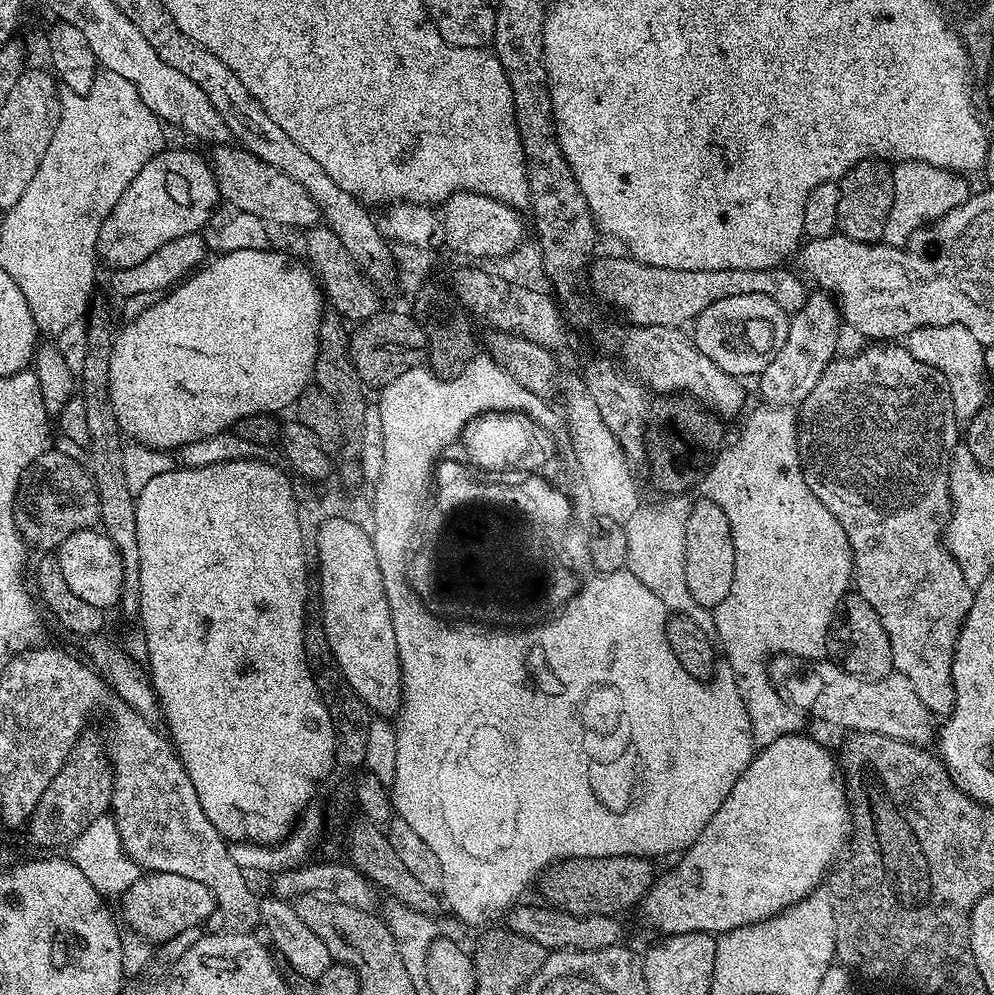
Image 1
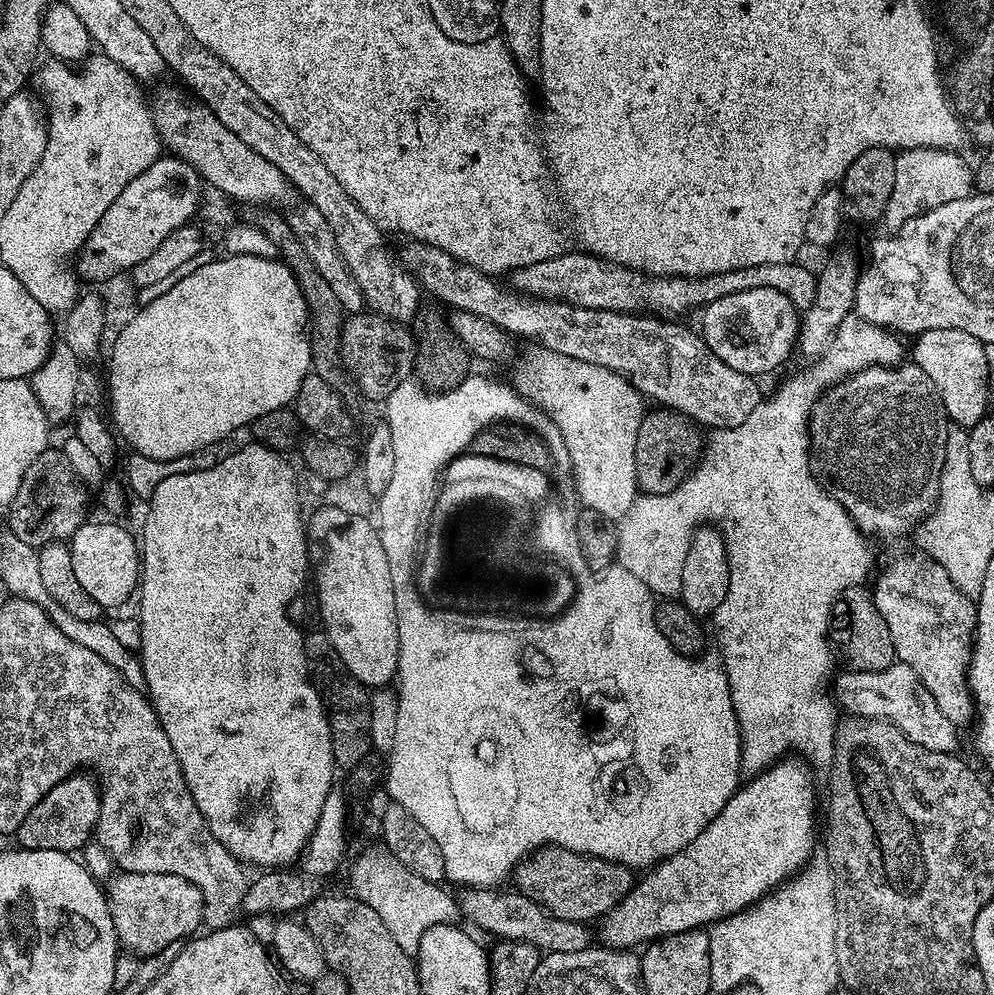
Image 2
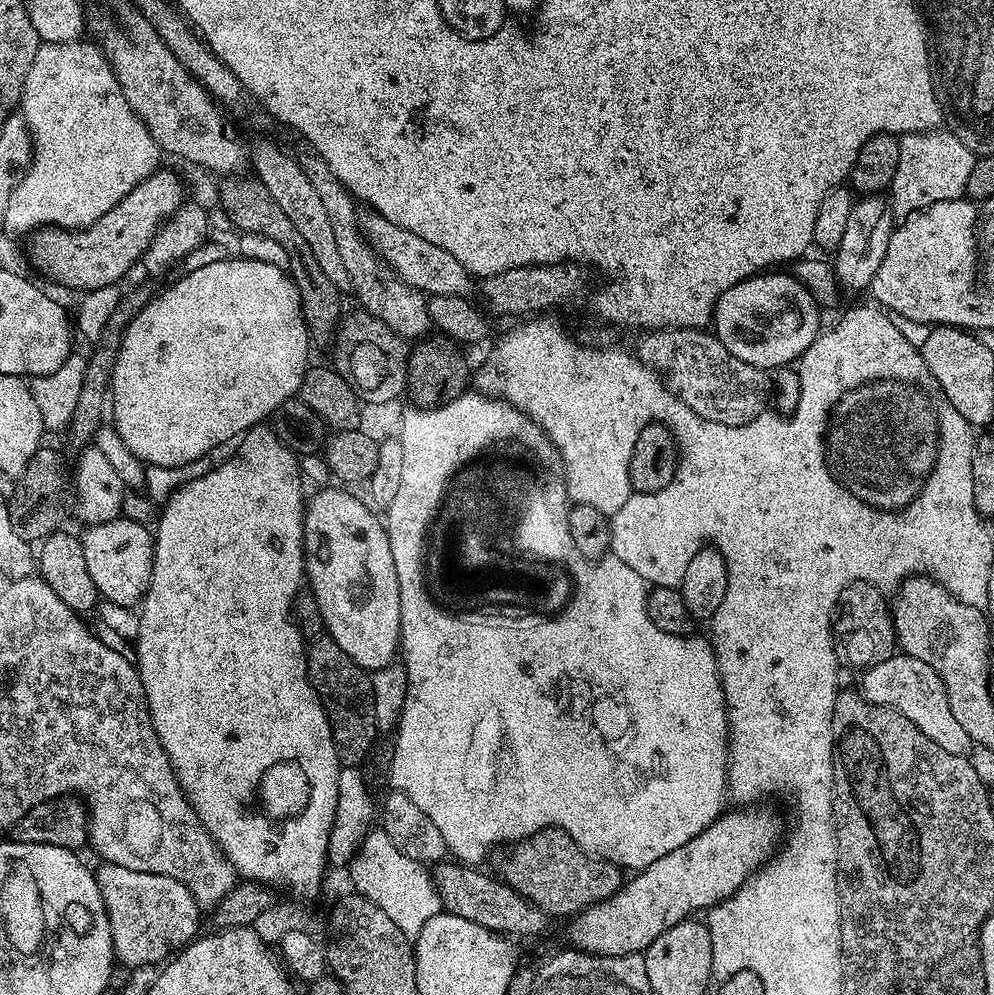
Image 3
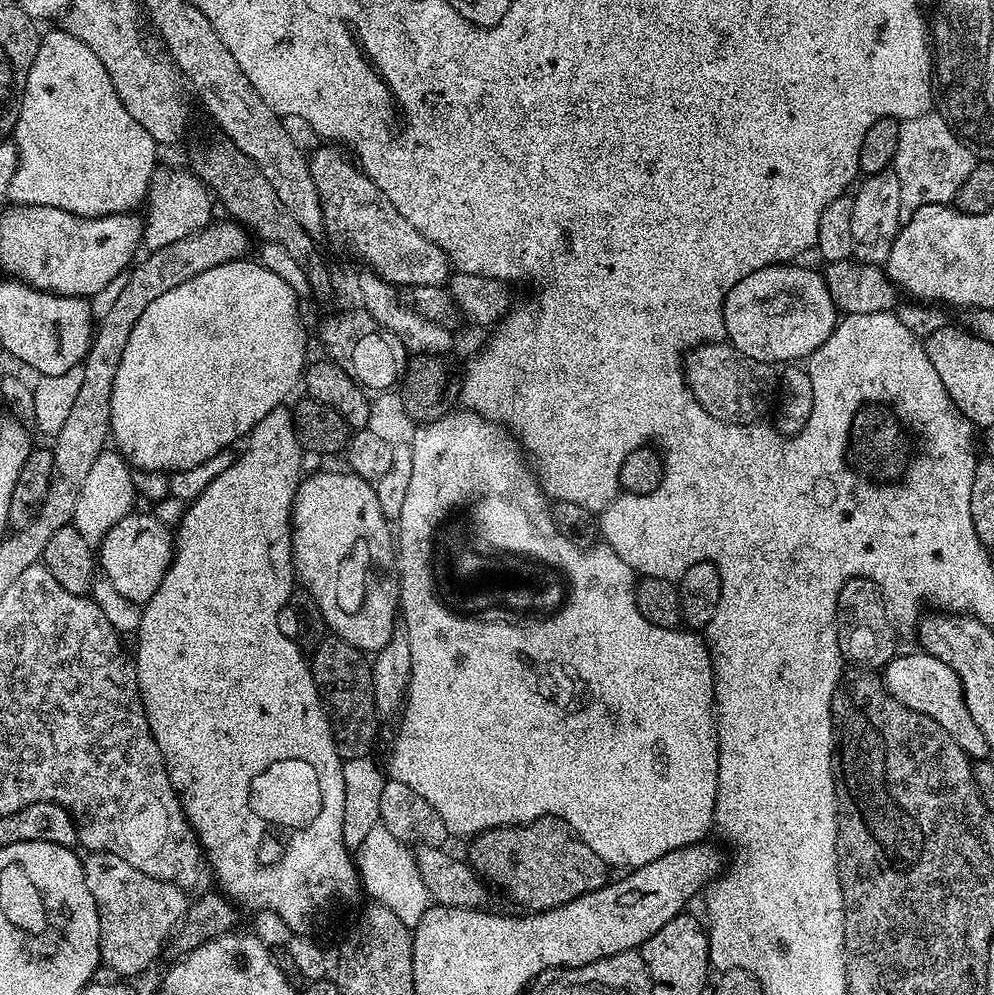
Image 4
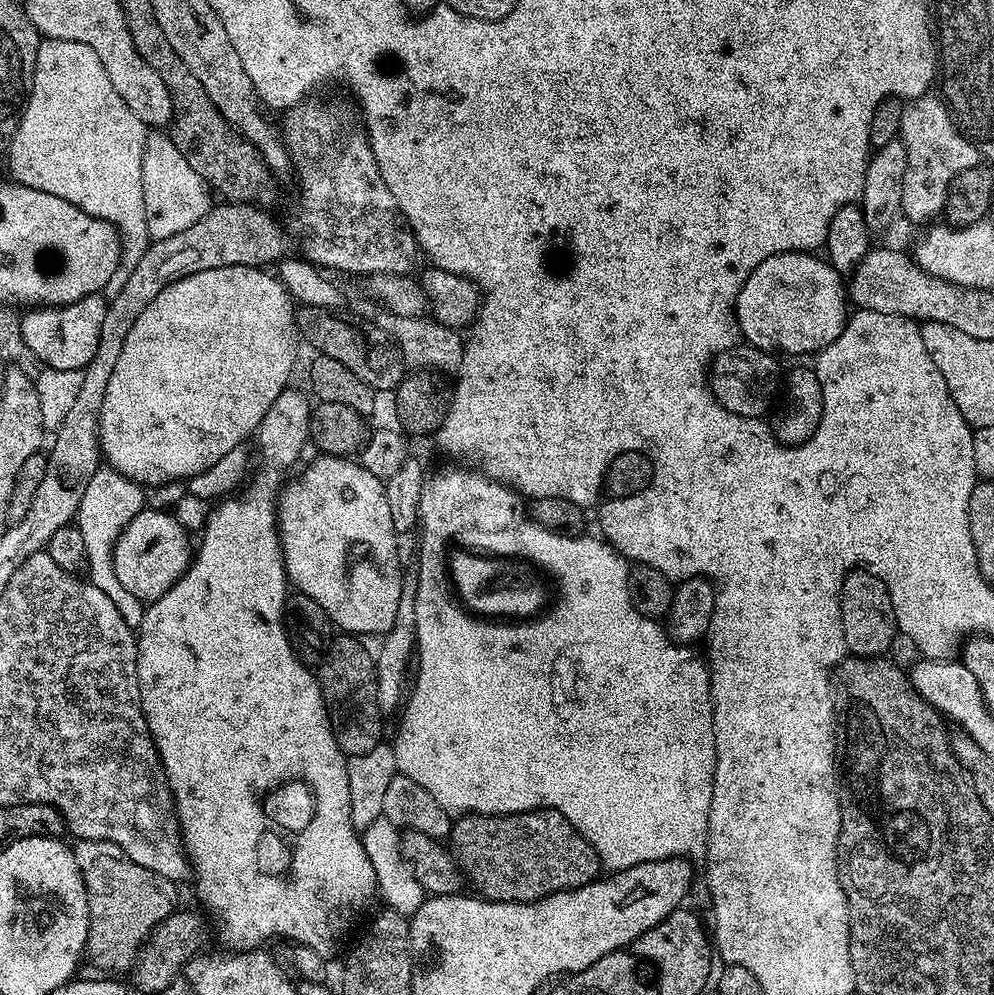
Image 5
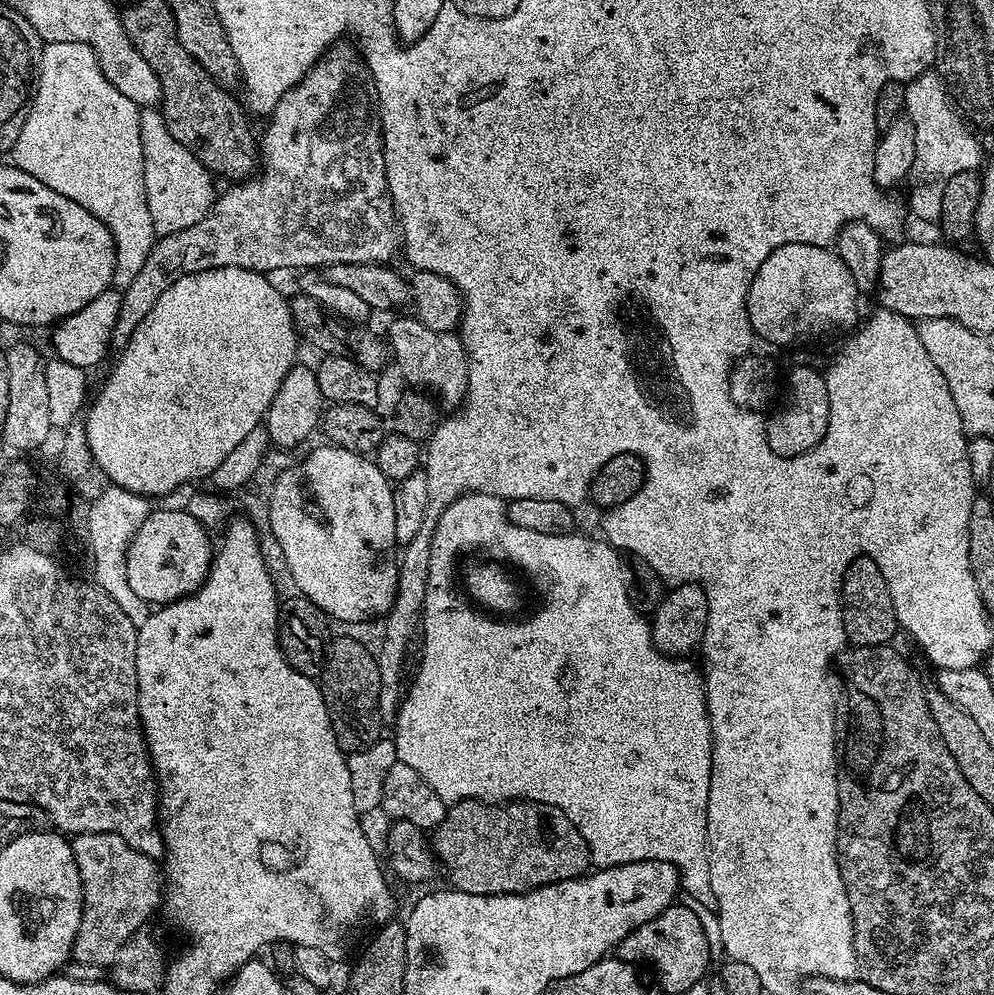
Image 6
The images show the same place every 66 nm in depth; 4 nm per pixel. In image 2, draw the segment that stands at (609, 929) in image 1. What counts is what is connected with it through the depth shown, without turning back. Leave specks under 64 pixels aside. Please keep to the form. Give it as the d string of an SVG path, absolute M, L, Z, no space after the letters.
M499 887L467 889L464 897L460 896L458 903L463 919L477 924L484 932L496 936L500 940L524 940L535 948L549 952L577 952L593 943L588 933L589 925L579 920L558 918L550 910L546 910L538 902L526 898L518 890L499 892Z

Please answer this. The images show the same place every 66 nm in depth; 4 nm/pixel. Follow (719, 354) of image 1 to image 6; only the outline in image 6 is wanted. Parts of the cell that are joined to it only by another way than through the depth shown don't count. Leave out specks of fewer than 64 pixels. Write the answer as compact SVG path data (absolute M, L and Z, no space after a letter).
M794 242L778 246L758 266L758 274L754 274L748 291L748 321L759 339L761 336L772 344L816 340L839 328L851 329L857 323L856 295L852 271L831 247Z

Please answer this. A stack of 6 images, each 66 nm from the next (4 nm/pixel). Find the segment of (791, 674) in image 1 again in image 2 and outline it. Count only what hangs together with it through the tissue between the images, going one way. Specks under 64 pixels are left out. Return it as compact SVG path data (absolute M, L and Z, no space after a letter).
M897 662L886 670L877 672L844 670L844 673L838 676L834 680L834 688L836 684L834 700L845 713L869 716L875 720L891 720L893 726L902 730L902 734L906 734L915 744L926 746L926 750L951 753L957 751L957 725L952 724L950 718L946 718L946 714L942 714L938 702L934 702L930 690L926 690L926 686L910 666Z

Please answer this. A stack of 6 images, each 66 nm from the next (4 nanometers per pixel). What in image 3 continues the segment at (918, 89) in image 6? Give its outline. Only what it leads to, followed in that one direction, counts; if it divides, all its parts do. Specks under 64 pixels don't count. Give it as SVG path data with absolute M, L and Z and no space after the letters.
M917 130L899 137L898 170L890 189L893 217L903 218L922 212L939 200L958 200L966 193L970 170L977 157L950 130Z

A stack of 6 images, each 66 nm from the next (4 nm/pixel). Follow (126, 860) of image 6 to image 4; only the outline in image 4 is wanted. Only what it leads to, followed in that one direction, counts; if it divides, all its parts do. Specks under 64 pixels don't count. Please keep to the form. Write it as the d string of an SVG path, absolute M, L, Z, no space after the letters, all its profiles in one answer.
M88 852L82 860L86 886L90 886L90 894L94 894L94 906L98 906L98 922L100 923L100 959L103 967L117 972L117 977L136 976L144 972L160 956L164 943L181 927L183 918L188 912L189 897L178 886L165 880L150 878L150 874L142 874L138 866L130 866L126 858L118 858L118 854L109 852Z

